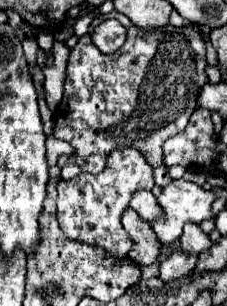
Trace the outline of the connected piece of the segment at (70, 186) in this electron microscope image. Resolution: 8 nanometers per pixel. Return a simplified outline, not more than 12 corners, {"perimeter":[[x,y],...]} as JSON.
{"perimeter":[[118,148],[102,174],[58,182],[58,224],[116,260],[122,214],[152,190],[152,166]]}

